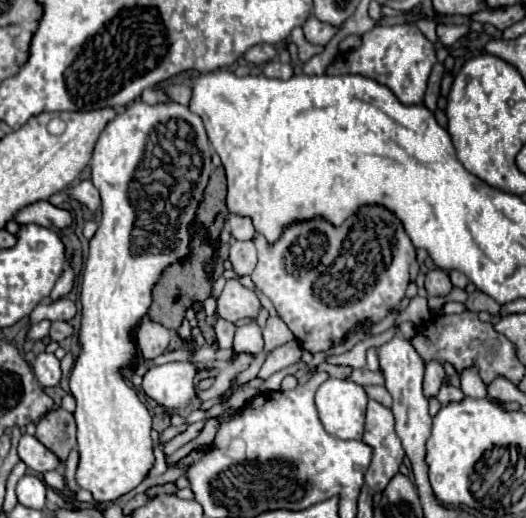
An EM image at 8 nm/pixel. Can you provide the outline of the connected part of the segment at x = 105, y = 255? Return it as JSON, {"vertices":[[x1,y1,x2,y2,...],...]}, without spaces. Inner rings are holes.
{"vertices":[[134,100,104,128,90,160,92,182,102,200,102,220,90,240,90,252,82,276,80,354,70,374,70,394,76,400,74,420,78,426,80,452,76,482,80,488,90,490,98,502,114,500,136,488,154,464,150,438,152,416,138,392,122,376,122,370,134,366,138,360,132,330,152,304,152,288,168,266,182,262,190,254,190,226,196,222,196,210,212,174,212,152,198,114,178,102,144,104]]}

